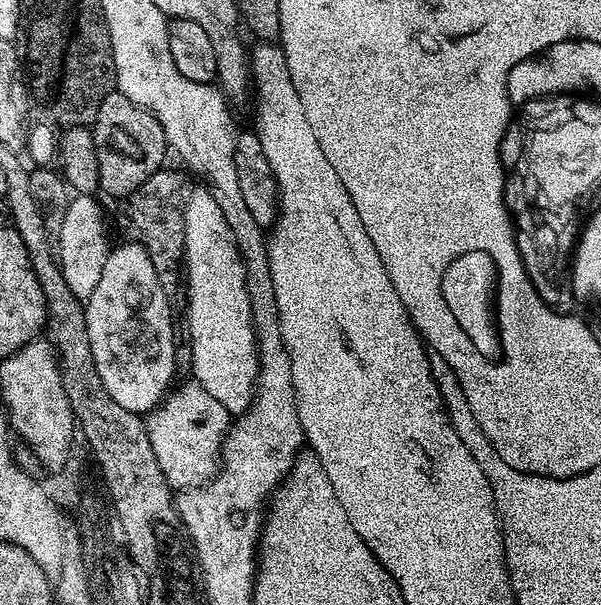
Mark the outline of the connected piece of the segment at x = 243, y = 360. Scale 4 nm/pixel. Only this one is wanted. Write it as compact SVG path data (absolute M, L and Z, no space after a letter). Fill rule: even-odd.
M208 188L201 189L191 189L187 193L184 208L184 313L190 325L190 366L194 369L193 381L202 386L204 392L209 392L226 409L227 415L237 416L246 413L246 409L254 402L254 391L258 388L258 331L254 329L246 269L238 251L236 236L232 236L232 228L228 228L228 220L224 220L220 204L212 200L212 192Z

